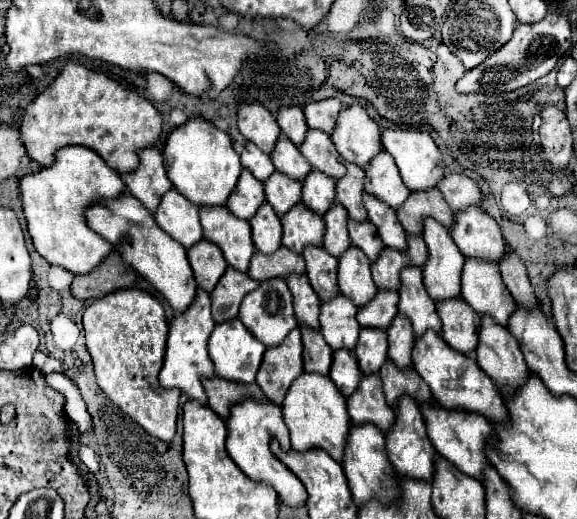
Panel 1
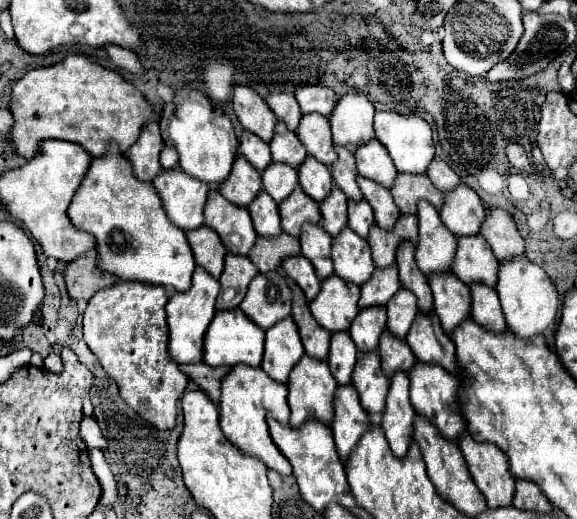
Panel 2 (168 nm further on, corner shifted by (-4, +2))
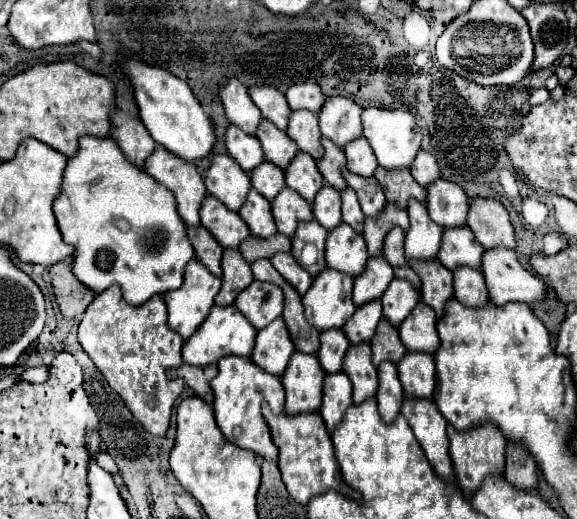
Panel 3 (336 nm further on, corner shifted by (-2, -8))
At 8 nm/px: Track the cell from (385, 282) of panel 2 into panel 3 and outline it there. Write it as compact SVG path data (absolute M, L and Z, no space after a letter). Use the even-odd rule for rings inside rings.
M370 256L364 272L354 278L354 294L352 300L356 306L376 300L384 294L388 284L392 282L394 272L392 266L384 260L384 256Z

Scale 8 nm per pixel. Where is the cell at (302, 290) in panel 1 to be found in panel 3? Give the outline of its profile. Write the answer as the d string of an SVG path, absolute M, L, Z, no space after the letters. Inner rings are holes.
M278 252L270 258L270 262L298 290L298 294L304 296L304 292L312 284L312 276L294 260L294 256L288 254L288 252Z

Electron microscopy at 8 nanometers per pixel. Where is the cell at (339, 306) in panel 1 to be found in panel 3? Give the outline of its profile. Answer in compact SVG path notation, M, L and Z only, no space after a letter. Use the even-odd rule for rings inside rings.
M324 268L302 296L306 320L316 330L342 328L344 322L356 310L352 302L352 282L350 274Z

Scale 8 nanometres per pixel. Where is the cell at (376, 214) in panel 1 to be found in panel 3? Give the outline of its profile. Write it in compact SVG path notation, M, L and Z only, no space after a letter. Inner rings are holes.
M346 168L342 170L342 176L344 176L346 184L356 190L364 216L376 216L382 212L382 208L386 206L386 198L384 198L384 190L380 188L380 184L374 176L364 178L364 176L348 172Z

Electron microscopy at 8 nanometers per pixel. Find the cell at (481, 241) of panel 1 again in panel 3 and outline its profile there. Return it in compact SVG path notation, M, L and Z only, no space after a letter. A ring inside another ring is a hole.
M438 178L426 186L426 192L428 192L426 208L436 224L440 224L442 228L454 228L466 224L468 196L458 184Z

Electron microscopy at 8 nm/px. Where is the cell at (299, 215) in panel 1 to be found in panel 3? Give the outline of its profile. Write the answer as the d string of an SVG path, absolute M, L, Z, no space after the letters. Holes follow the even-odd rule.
M284 188L272 200L272 216L276 228L284 236L292 236L296 232L296 224L300 220L312 220L312 206L292 188Z

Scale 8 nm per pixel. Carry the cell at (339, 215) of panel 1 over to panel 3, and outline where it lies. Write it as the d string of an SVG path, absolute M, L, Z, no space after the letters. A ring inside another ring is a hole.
M322 186L312 204L314 218L326 228L332 230L342 222L340 218L340 192L330 186Z

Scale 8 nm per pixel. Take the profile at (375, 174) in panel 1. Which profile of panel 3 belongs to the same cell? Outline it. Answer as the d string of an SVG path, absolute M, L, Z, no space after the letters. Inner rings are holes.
M362 136L358 140L352 140L344 146L344 154L346 154L346 168L354 174L360 176L374 176L374 170L378 168L376 158L372 156L372 148L368 148L368 140L364 140Z

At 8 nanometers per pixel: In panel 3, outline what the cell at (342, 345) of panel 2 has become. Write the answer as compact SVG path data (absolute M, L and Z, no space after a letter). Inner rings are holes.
M328 330L320 334L320 348L318 348L318 360L322 368L330 374L338 372L342 368L342 358L348 350L350 342L344 336L342 330Z

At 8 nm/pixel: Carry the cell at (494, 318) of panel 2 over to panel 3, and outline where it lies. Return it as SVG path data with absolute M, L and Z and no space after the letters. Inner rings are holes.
M456 268L454 270L454 296L466 306L482 306L488 300L488 290L484 284L482 272L474 268Z

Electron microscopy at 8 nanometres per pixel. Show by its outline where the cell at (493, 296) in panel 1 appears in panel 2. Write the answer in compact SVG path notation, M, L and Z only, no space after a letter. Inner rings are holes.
M478 234L474 238L458 238L458 254L452 274L466 286L484 284L496 290L498 284L498 260L488 242Z

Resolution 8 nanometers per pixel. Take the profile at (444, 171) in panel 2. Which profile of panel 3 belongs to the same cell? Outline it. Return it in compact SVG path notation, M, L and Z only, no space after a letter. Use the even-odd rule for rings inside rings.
M420 150L414 158L414 162L410 164L410 172L414 176L414 180L422 186L428 186L432 180L438 180L440 178L440 170L438 170L438 164L434 160L434 156L426 150Z

